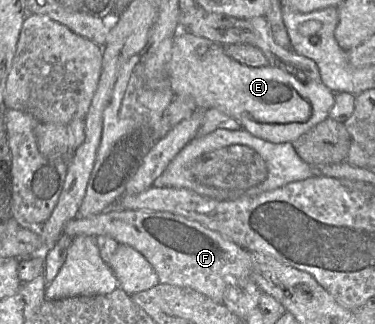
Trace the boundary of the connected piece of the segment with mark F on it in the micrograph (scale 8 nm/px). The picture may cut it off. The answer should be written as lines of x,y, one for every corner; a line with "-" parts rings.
152,210
106,211
67,221
62,233
74,238
79,235
110,236
119,244
139,251
158,275
159,283
193,289
212,300
223,303
225,288
239,278
250,278
251,252
204,225
169,212

